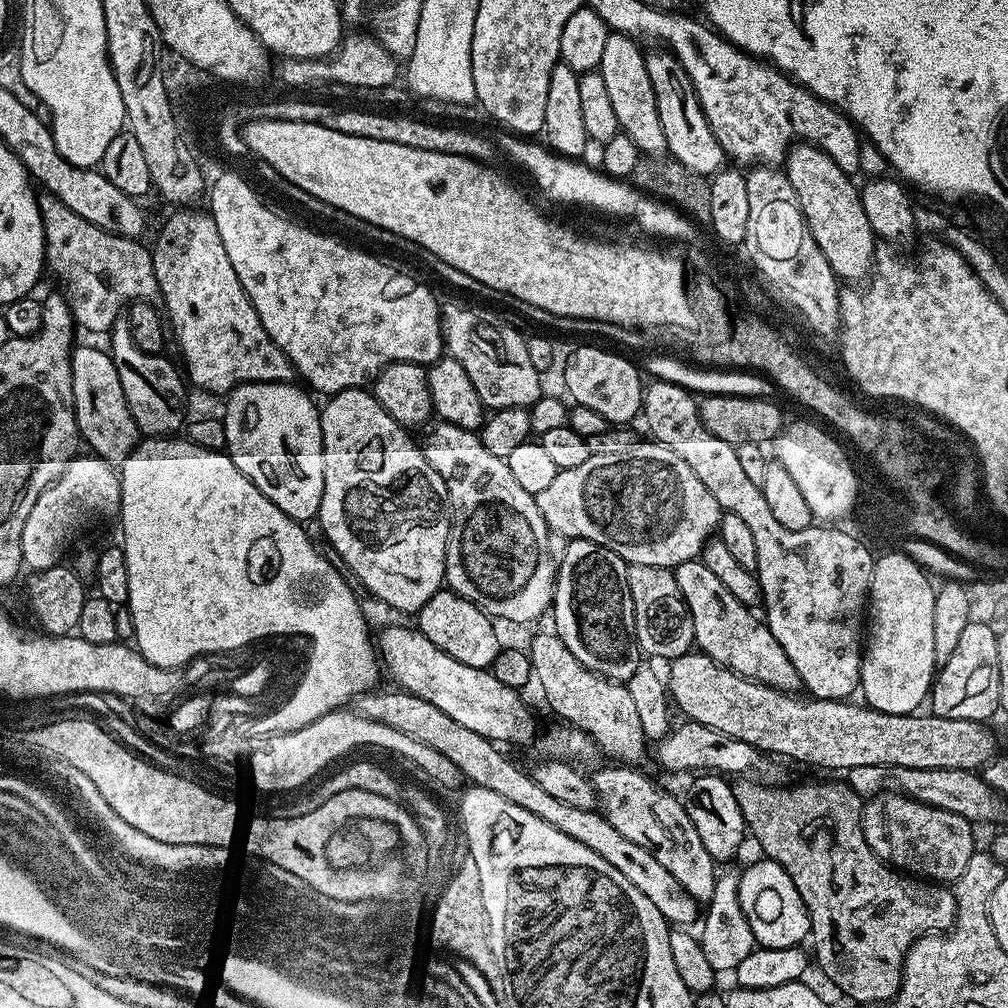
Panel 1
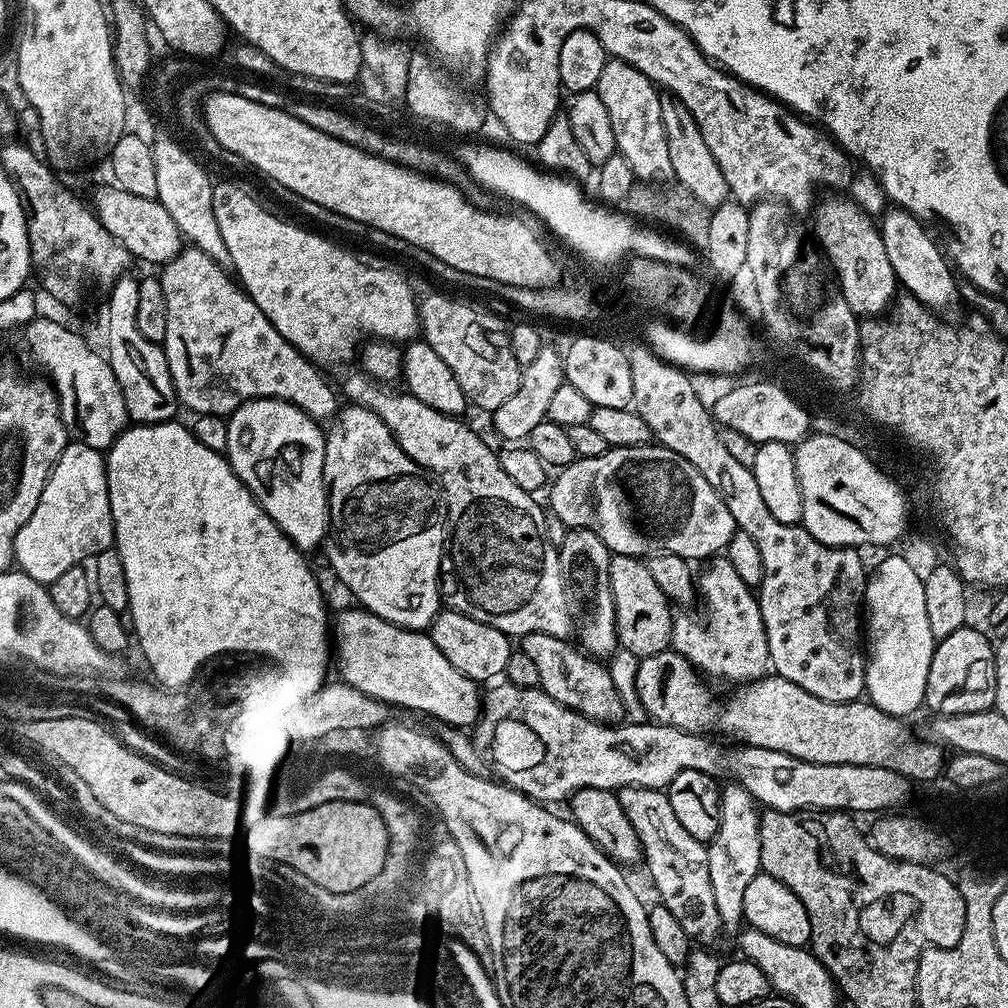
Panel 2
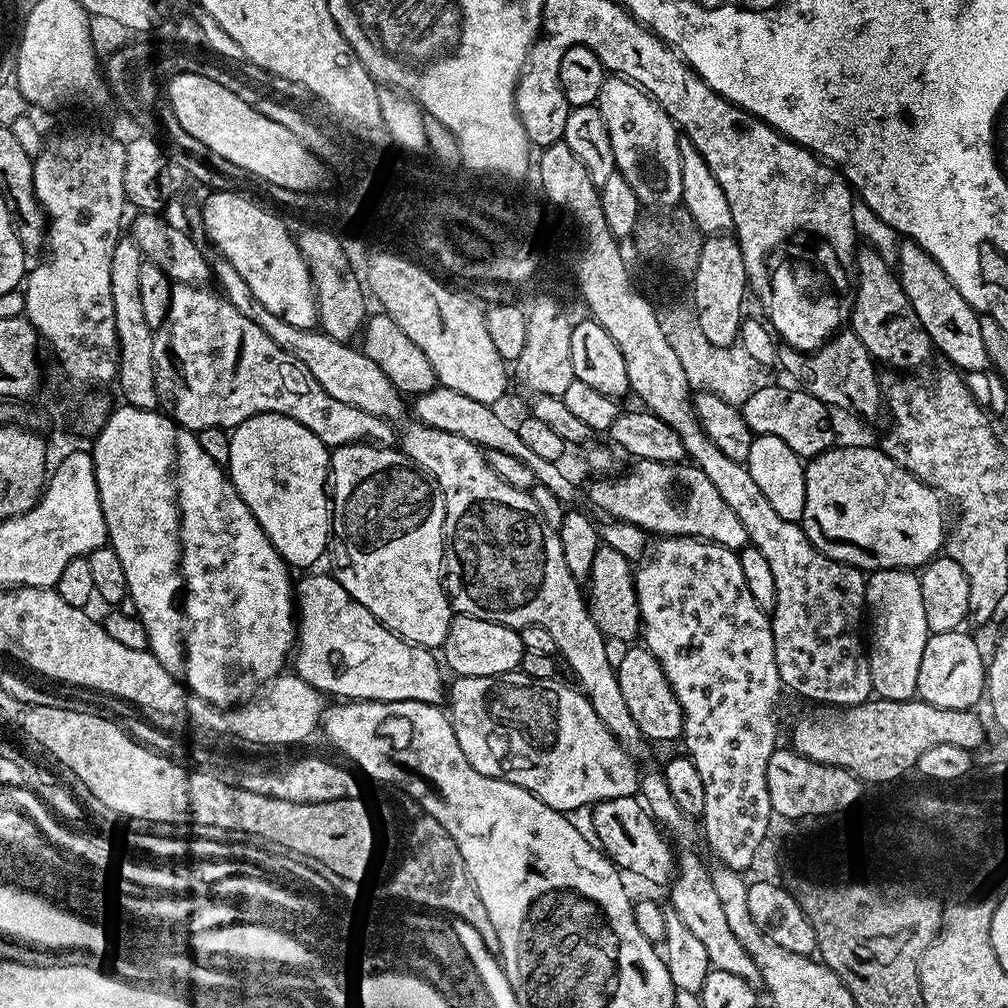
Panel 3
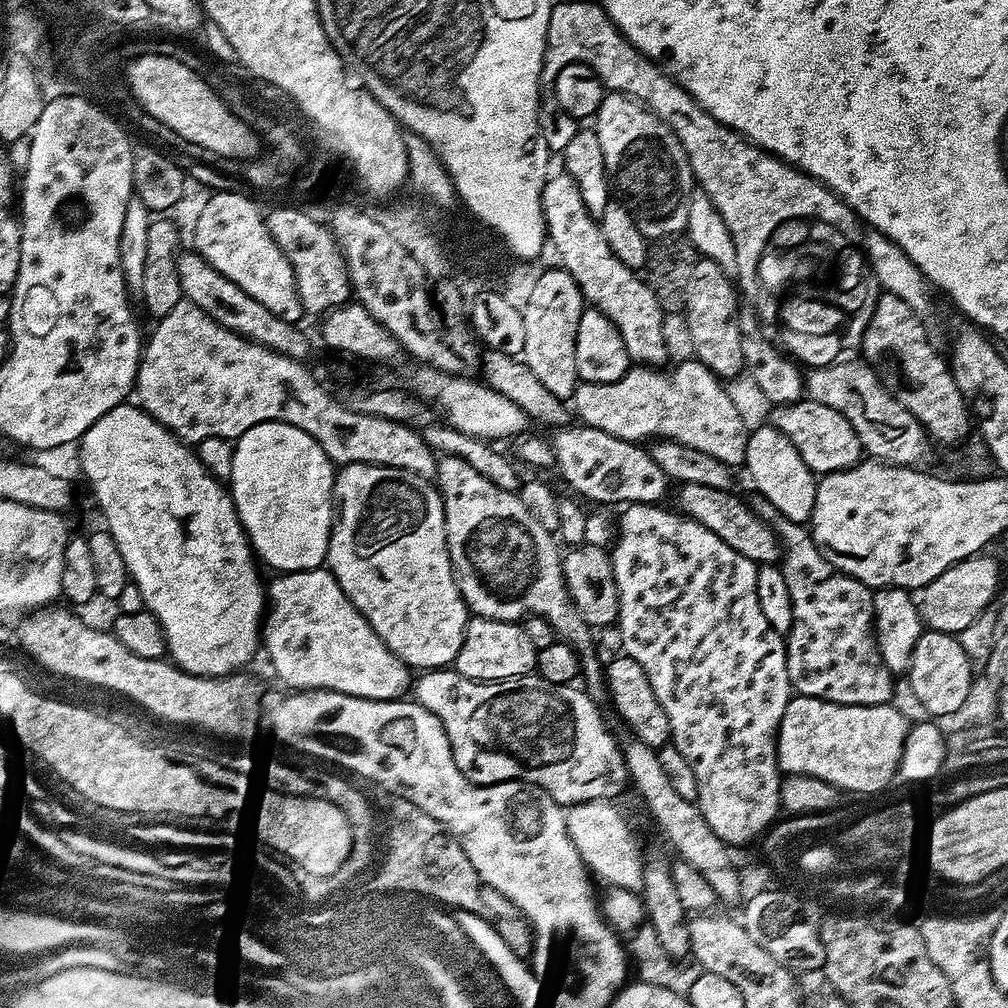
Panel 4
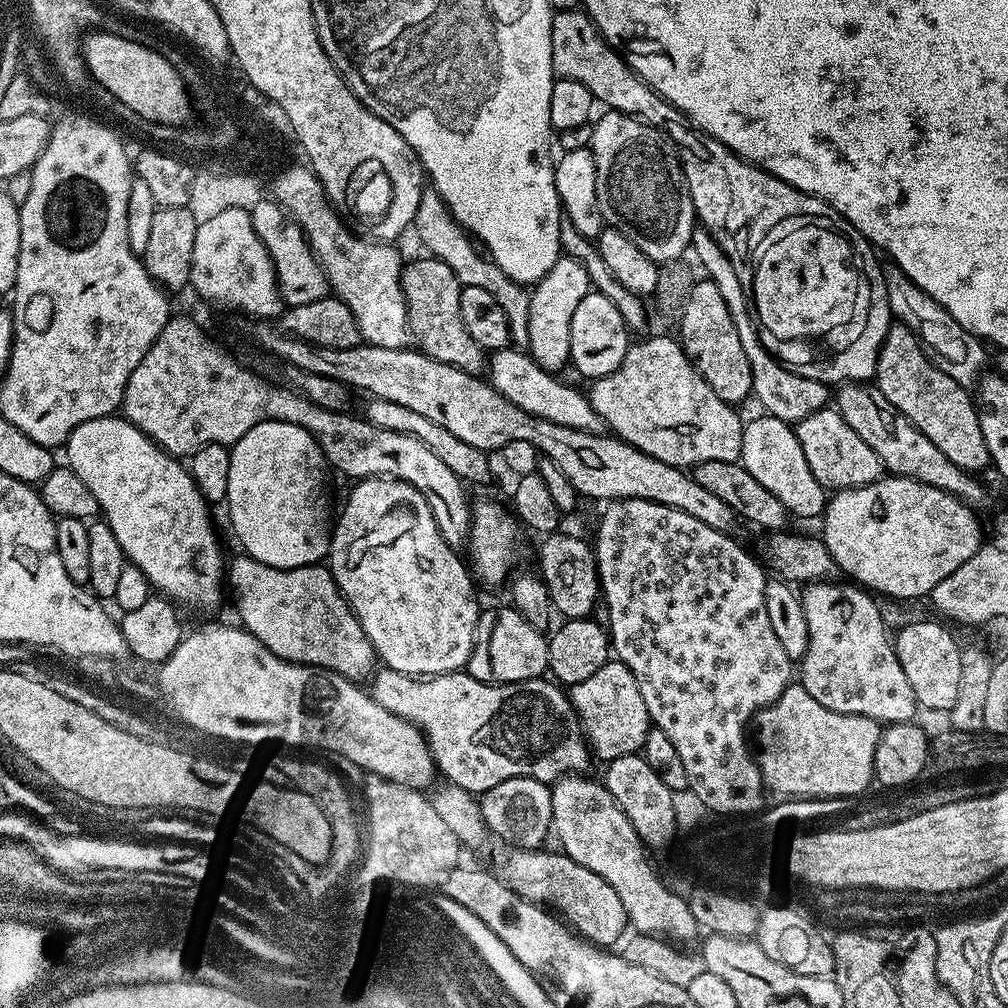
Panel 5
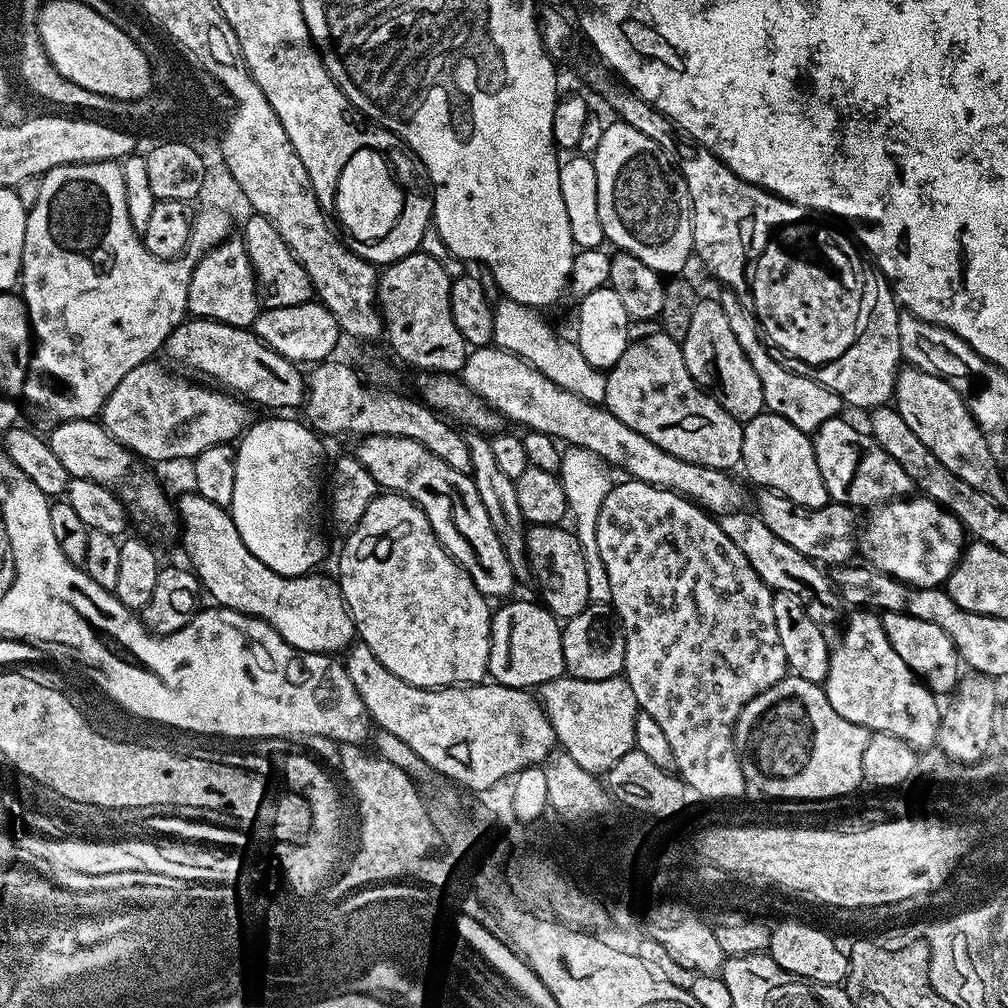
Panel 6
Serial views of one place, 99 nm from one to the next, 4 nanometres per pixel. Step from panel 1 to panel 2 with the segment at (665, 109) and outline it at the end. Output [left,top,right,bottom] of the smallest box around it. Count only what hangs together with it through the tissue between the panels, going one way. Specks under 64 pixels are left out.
[661,95,729,209]

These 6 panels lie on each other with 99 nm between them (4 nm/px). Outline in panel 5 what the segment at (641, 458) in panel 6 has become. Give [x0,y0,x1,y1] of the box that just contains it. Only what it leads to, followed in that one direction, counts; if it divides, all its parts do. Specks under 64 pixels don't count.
[486,346,605,432]

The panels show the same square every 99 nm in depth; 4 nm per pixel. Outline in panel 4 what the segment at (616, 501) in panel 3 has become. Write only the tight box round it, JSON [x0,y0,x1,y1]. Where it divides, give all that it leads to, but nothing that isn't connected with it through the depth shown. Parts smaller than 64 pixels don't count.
[679,484,782,566]

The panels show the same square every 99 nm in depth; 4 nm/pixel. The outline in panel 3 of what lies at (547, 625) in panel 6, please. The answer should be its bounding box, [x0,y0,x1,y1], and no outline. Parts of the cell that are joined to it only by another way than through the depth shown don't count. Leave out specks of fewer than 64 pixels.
[442,614,525,676]

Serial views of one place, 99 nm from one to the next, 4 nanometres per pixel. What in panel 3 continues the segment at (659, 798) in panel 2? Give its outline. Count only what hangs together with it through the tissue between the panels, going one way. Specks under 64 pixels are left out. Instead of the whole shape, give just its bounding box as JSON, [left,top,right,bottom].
[670,850,761,986]

